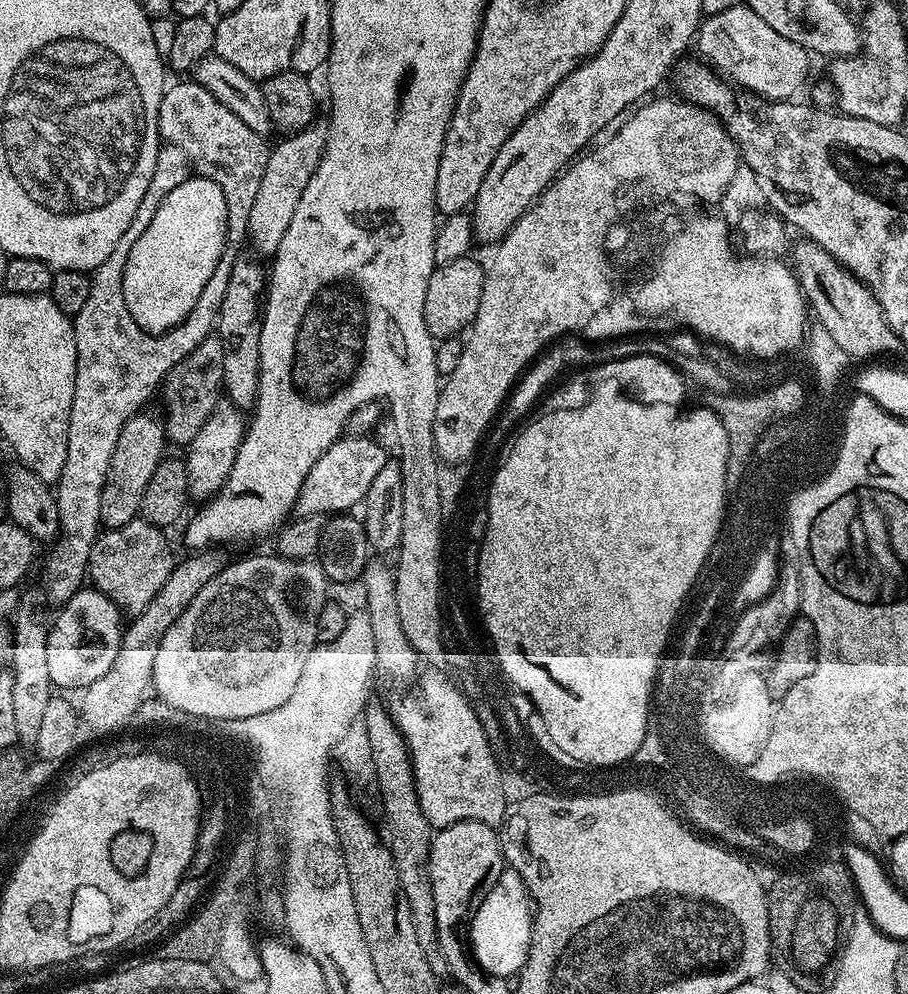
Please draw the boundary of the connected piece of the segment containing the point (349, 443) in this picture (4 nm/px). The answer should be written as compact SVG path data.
M350 435L335 440L314 462L314 466L310 466L310 474L306 474L296 499L295 515L344 514L352 510L355 504L357 507L363 501L366 490L370 490L370 482L374 482L378 470L390 462L383 446L374 441L366 436Z

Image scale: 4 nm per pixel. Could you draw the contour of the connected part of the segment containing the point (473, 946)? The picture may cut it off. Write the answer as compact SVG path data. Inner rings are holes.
M506 868L495 880L473 911L469 925L470 950L473 959L488 975L512 978L524 968L529 956L534 905L528 888L516 871Z

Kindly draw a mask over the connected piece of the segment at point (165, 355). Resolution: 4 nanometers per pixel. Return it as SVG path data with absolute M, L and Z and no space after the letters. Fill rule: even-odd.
M189 82L189 84L176 84L167 89L160 103L160 117L158 118L158 126L160 127L160 153L158 154L158 162L154 166L154 178L150 178L150 186L146 190L146 194L142 198L142 202L138 206L138 214L134 214L134 222L130 222L130 226L126 230L126 234L122 234L122 238L118 238L118 246L114 246L114 254L110 254L110 258L106 258L106 262L102 262L102 266L98 266L91 273L90 279L92 285L90 286L90 298L86 298L86 303L82 305L82 310L78 310L74 314L74 323L72 329L74 330L74 342L76 343L76 373L74 374L74 398L70 406L70 418L68 419L68 445L66 446L66 466L62 466L62 474L54 488L54 495L56 498L56 505L58 506L58 514L60 515L60 531L58 539L51 545L52 553L48 556L48 561L44 564L44 576L48 579L48 600L55 606L62 606L72 595L79 592L86 580L86 573L88 571L88 559L90 558L90 550L94 546L97 536L102 531L102 517L100 511L102 510L102 490L104 485L108 483L108 471L110 470L110 458L114 454L114 446L118 446L118 434L122 434L122 426L130 419L131 416L136 415L145 407L144 403L151 398L152 395L157 395L158 389L163 385L164 377L168 375L168 371L174 366L178 366L178 362L182 362L186 358L186 354L190 354L197 346L200 345L205 338L213 331L216 315L220 313L220 303L222 302L222 294L226 294L226 282L230 278L230 270L234 266L237 256L241 255L242 248L240 243L245 243L248 234L248 219L250 218L250 206L254 206L254 194L258 194L258 186L262 182L262 170L266 170L266 162L268 161L268 154L270 151L265 137L254 134L254 130L250 130L250 126L246 126L246 122L242 122L242 118L238 118L238 114L234 114L234 110L226 110L226 106L222 106L222 102L218 102L218 98L214 98L214 94L210 94L210 90L206 90L198 83ZM192 176L205 176L208 179L213 179L214 182L222 188L222 193L228 200L228 235L225 242L224 252L221 255L220 261L214 268L212 274L212 284L208 284L208 288L204 287L204 300L200 300L200 308L196 308L196 312L192 312L192 320L188 320L188 324L184 324L184 328L176 328L176 332L172 332L172 336L151 336L149 333L143 333L139 328L134 318L130 316L127 310L126 299L123 298L123 271L126 269L127 256L130 250L134 247L134 242L138 241L139 235L146 230L150 224L150 220L154 218L155 212L159 208L159 204L166 194L170 193L180 182L186 182Z

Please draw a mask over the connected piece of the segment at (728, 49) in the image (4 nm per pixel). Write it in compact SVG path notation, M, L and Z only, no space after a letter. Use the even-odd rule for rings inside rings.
M743 3L730 10L722 10L722 14L707 17L696 30L694 48L697 48L699 59L709 65L714 72L719 72L729 84L737 89L745 88L756 98L763 98L769 102L774 100L789 100L805 82L810 70L810 54L797 43L791 42L782 34L775 33L767 22L762 22L754 10L745 8Z

